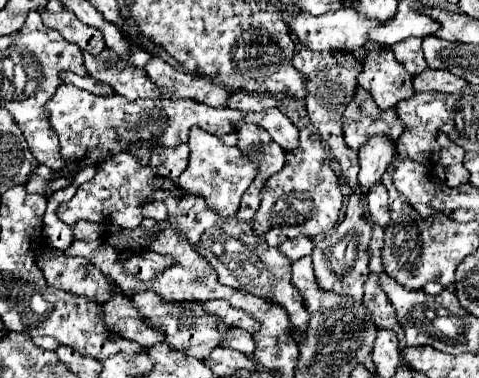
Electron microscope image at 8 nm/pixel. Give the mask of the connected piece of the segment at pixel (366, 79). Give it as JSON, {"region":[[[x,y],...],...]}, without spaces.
{"region":[[[367,42],[367,46],[369,58],[365,58],[365,66],[357,78],[357,84],[373,94],[375,104],[381,110],[387,110],[399,100],[413,96],[413,76],[399,66],[391,48],[377,42]]]}

